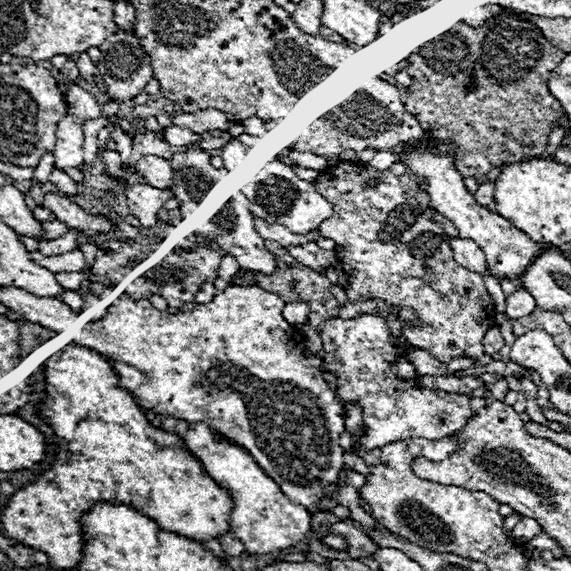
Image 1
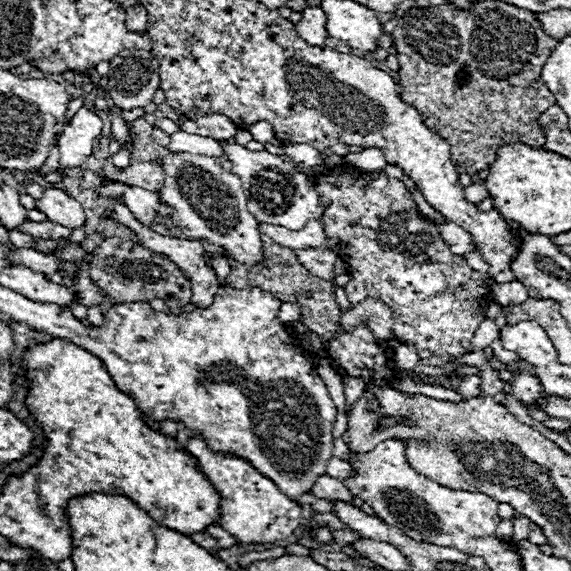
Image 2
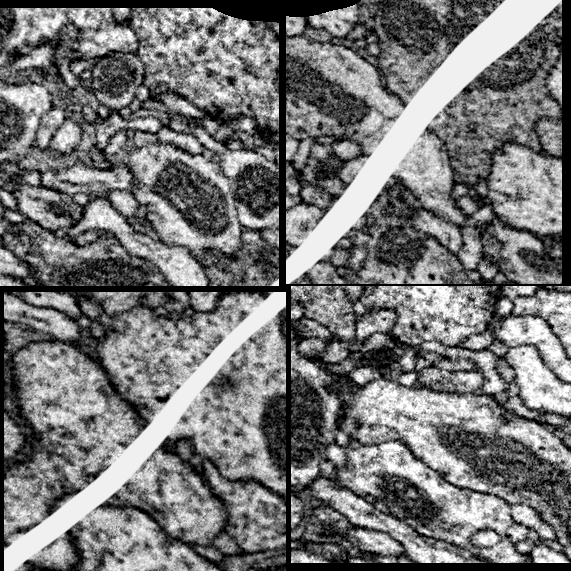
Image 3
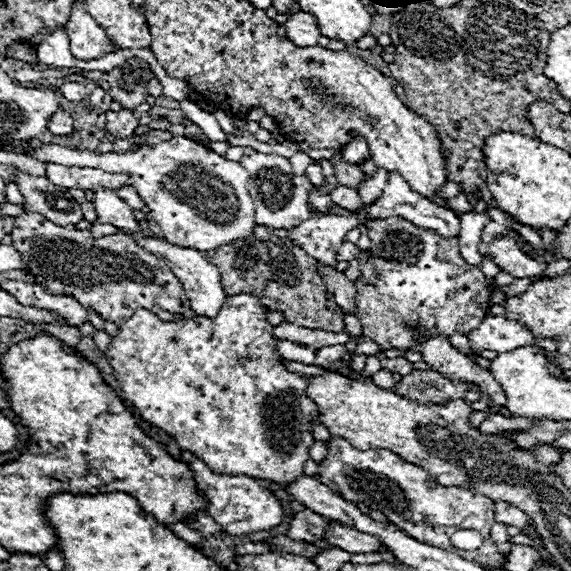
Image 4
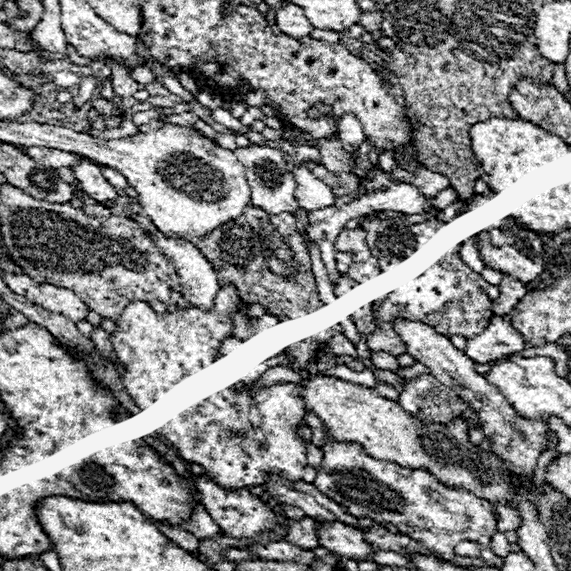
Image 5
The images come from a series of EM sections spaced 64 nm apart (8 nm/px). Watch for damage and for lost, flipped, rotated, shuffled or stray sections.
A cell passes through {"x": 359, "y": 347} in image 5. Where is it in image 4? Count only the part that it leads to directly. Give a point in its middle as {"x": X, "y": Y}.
{"x": 354, "y": 327}

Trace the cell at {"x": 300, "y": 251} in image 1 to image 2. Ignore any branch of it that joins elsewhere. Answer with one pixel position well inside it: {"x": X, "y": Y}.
{"x": 320, "y": 262}

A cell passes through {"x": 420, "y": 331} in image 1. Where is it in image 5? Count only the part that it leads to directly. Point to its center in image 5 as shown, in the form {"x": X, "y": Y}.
{"x": 428, "y": 284}

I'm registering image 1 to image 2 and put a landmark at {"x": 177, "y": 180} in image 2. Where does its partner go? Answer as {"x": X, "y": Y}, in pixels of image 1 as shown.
{"x": 172, "y": 173}

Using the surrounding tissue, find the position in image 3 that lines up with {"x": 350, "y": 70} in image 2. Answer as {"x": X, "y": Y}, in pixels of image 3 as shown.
{"x": 333, "y": 60}

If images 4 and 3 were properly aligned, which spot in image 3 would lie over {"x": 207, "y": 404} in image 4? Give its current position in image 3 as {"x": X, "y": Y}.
{"x": 217, "y": 417}

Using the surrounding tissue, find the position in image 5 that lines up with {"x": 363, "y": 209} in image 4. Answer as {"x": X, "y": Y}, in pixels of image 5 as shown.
{"x": 357, "y": 198}

